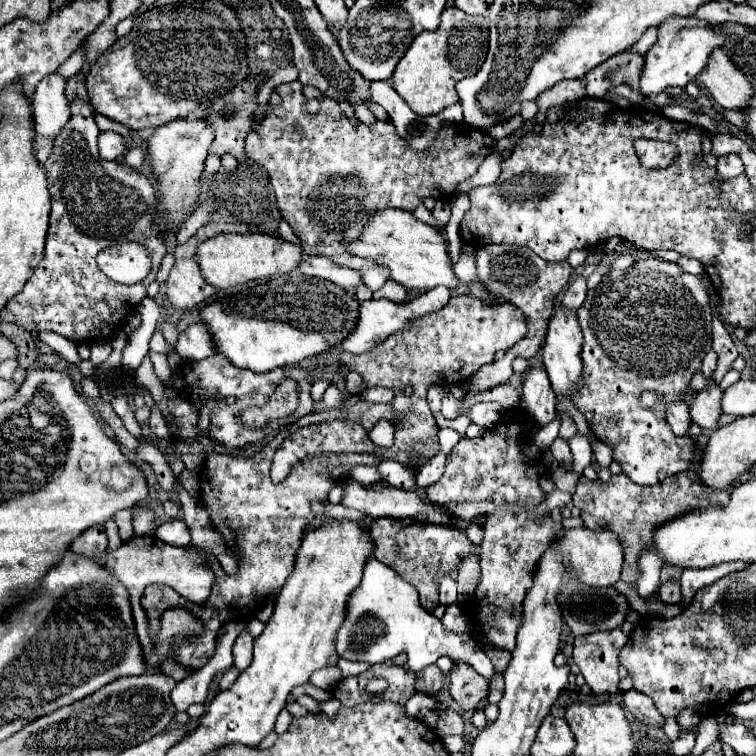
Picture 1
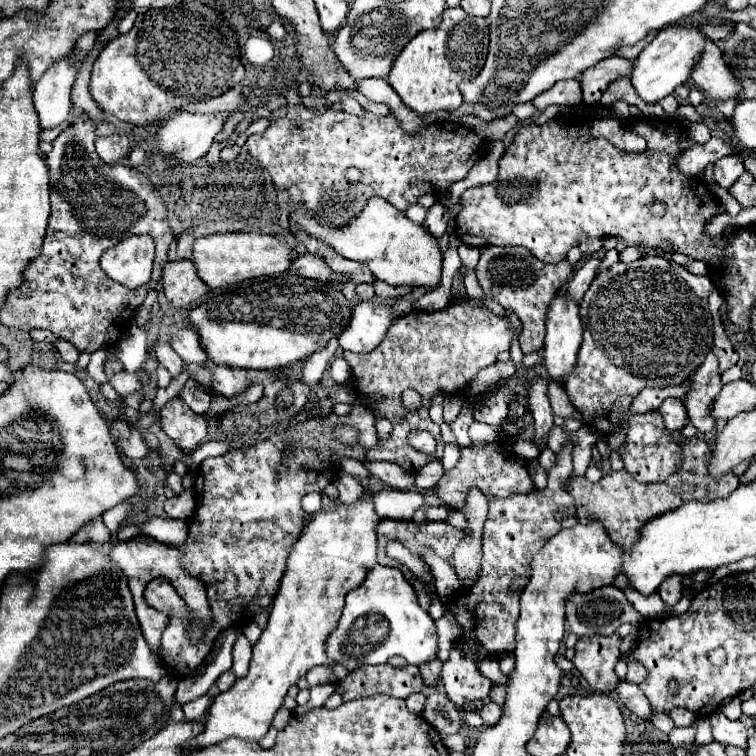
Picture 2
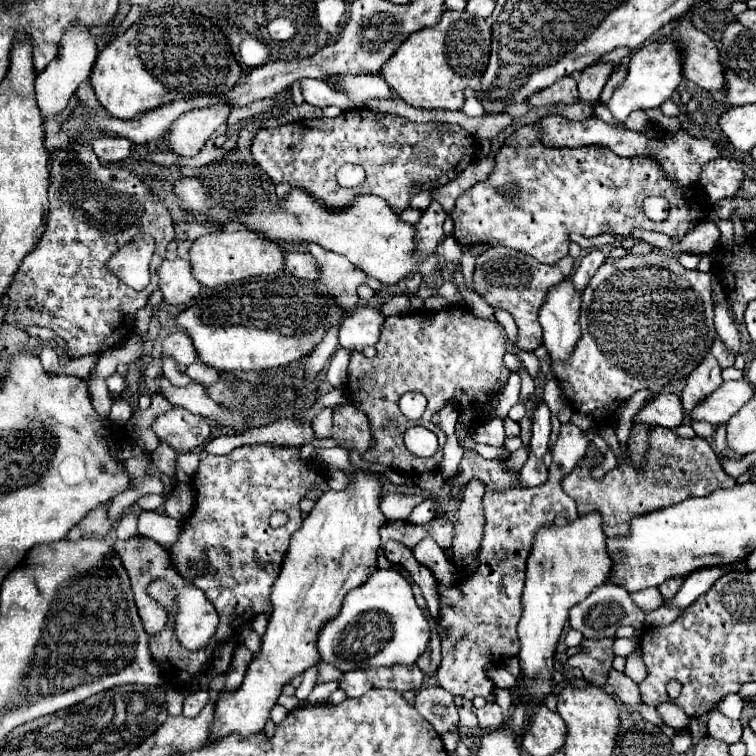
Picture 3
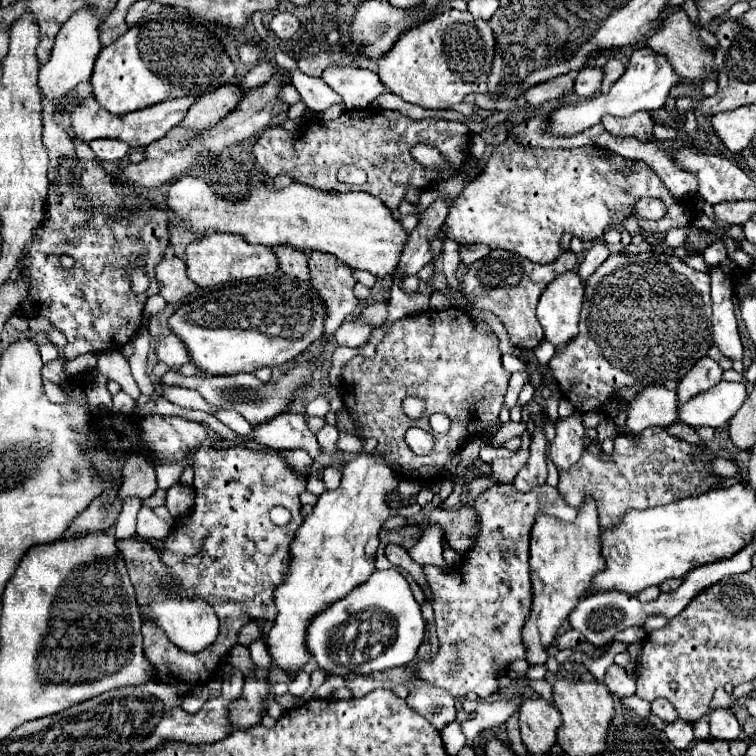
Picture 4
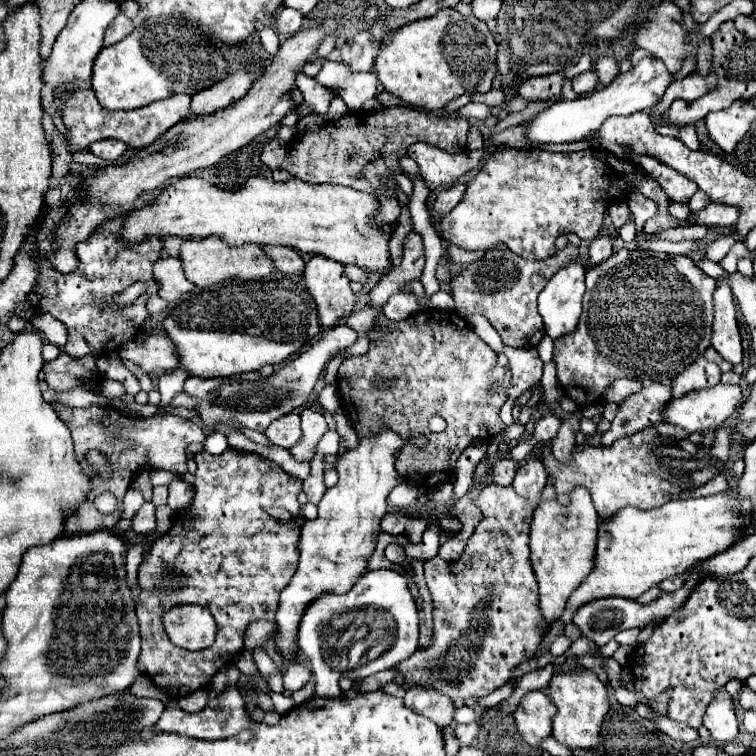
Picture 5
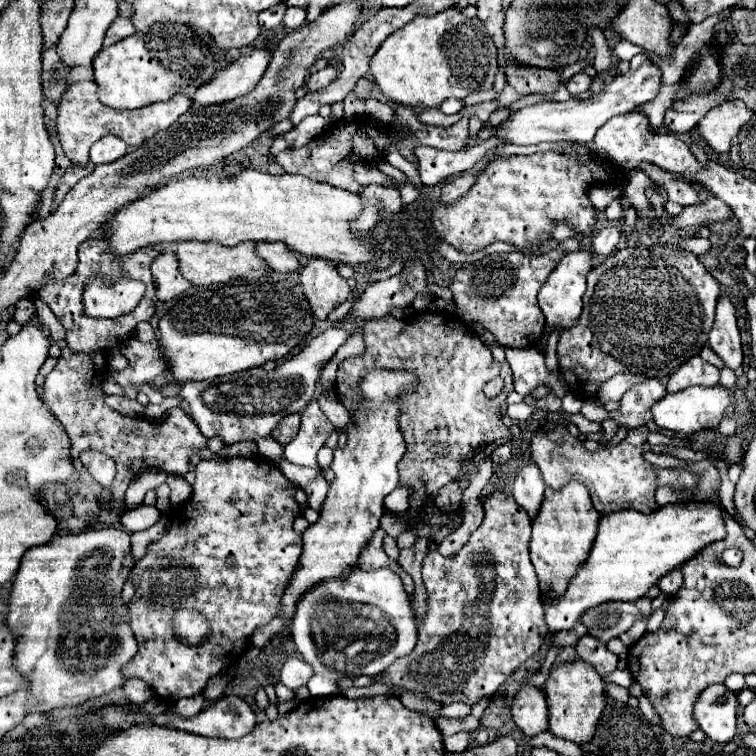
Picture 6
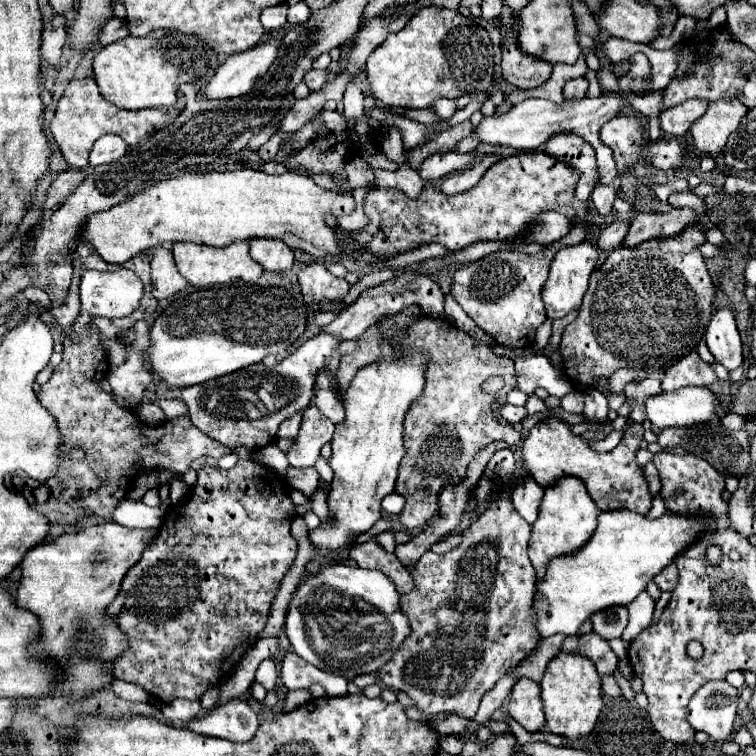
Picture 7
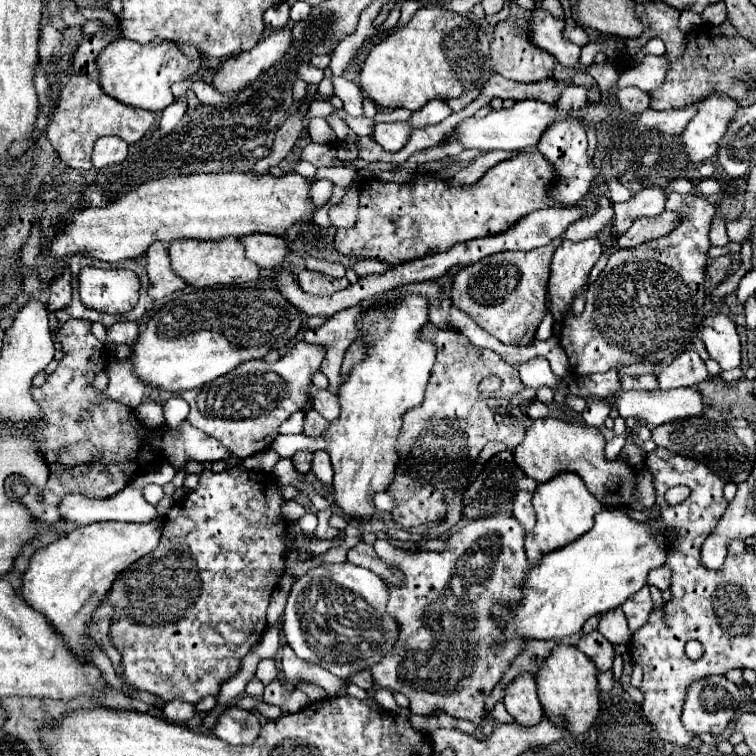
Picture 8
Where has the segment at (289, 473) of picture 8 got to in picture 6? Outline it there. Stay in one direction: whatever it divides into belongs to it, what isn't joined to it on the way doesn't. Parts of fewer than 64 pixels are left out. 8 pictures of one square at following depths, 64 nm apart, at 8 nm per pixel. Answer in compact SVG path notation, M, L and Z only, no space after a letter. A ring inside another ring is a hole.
M268 436L268 438L258 438L256 444L258 444L258 452L260 452L266 460L278 464L278 458L280 458L280 454L284 452L284 448L282 448L274 438L270 438L270 436Z

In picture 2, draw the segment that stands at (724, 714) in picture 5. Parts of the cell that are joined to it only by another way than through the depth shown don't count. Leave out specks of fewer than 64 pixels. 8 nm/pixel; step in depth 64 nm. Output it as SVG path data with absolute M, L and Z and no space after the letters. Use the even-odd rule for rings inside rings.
M714 712L710 716L710 722L712 722L712 734L714 734L716 742L732 744L742 750L748 748L748 730L740 720L732 722L722 712Z

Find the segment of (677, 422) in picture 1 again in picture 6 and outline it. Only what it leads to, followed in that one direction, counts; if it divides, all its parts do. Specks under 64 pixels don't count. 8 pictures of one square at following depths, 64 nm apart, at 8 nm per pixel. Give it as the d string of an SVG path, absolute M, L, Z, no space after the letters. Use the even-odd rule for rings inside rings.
M650 378L642 384L636 384L624 394L624 398L620 400L620 408L612 412L612 418L618 424L618 428L634 430L646 426L652 420L650 412L652 404L656 404L664 396L666 396L666 386Z

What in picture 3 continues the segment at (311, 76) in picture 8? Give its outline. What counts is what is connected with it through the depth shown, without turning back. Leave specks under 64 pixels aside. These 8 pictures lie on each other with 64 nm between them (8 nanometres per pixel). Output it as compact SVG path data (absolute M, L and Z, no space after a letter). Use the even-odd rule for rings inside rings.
M360 74L360 76L334 76L328 80L334 88L344 88L348 92L348 98L362 108L364 100L370 98L392 98L394 92L390 90L390 86L378 76L368 76L368 74Z

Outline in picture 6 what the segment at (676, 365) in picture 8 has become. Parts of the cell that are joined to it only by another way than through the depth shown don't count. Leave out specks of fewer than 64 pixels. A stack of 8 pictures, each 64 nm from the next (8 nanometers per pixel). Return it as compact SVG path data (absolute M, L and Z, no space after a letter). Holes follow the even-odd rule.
M694 356L688 360L688 364L680 366L680 370L674 372L674 376L668 380L666 390L670 394L680 392L690 386L718 386L720 370L708 362L704 362L700 356Z

